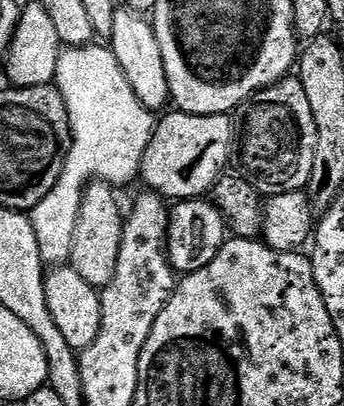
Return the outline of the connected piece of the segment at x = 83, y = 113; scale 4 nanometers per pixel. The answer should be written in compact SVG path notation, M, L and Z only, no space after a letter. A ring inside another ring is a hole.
M95 45L90 50L87 47L69 47L60 50L54 86L58 87L63 95L69 113L71 147L67 150L65 169L61 169L61 177L57 185L49 189L47 196L29 214L33 229L37 233L37 245L41 249L44 264L63 265L71 258L73 229L77 225L83 190L92 181L120 185L119 183L131 183L134 179L138 180L140 178L139 166L155 132L157 119L153 112L140 101L137 93L133 93L117 57L107 45Z

